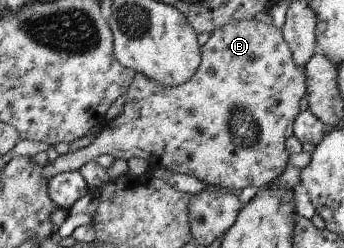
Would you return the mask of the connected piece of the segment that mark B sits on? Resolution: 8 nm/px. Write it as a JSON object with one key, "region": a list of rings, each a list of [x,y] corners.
{"region":[[[255,18],[229,22],[216,29],[200,51],[199,67],[183,85],[165,87],[136,73],[135,81],[126,93],[123,111],[108,123],[109,128],[99,131],[91,143],[60,155],[54,163],[48,161],[43,166],[43,175],[50,180],[59,173],[79,170],[85,163],[96,161],[99,155],[107,153],[125,161],[141,157],[145,167],[156,165],[161,173],[186,173],[203,183],[230,190],[269,186],[285,171],[289,161],[285,141],[294,135],[293,122],[301,111],[301,99],[306,97],[306,68],[294,63],[282,29]]]}

